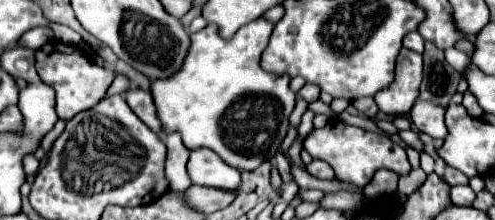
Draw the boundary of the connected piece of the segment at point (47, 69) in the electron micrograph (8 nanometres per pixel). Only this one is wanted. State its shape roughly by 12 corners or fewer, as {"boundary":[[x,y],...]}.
{"boundary":[[75,47],[37,51],[37,73],[69,121],[105,97],[115,77]]}

